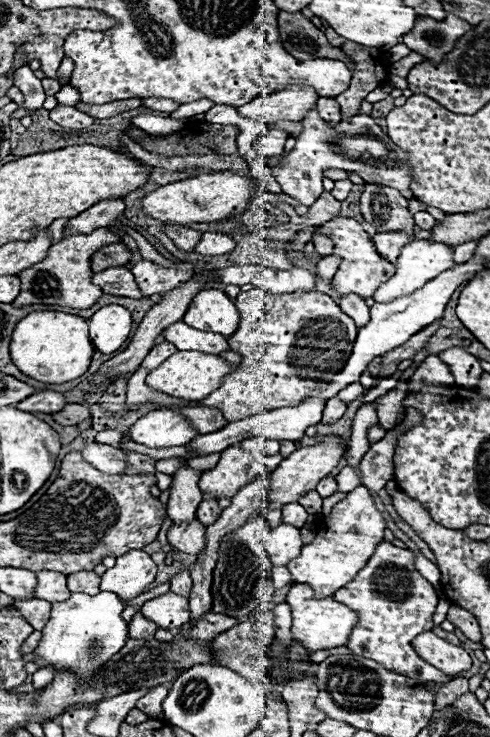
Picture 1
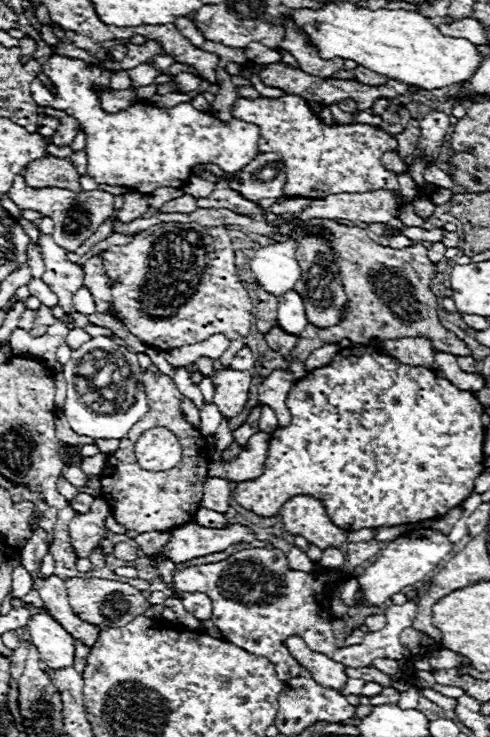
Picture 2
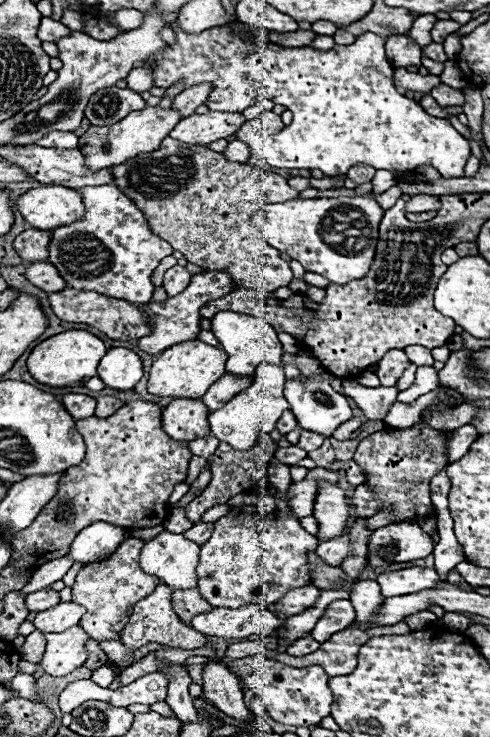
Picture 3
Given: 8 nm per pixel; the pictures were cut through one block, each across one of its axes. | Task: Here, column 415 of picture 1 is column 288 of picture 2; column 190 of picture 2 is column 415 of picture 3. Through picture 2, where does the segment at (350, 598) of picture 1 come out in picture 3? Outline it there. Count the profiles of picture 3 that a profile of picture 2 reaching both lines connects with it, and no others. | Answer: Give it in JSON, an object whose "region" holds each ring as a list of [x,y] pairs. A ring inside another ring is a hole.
{"region":[[[402,568],[402,570],[384,570],[378,576],[378,584],[382,586],[382,596],[400,596],[426,588],[434,588],[436,574],[432,568]]]}

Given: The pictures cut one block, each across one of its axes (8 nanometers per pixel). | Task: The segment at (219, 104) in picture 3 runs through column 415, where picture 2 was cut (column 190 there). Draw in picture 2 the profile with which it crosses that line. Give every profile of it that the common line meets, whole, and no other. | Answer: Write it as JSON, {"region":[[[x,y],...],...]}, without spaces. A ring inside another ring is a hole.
{"region":[[[52,54],[42,68],[54,84],[56,96],[40,80],[32,82],[30,92],[38,106],[64,110],[80,122],[80,128],[86,132],[88,174],[98,184],[124,184],[136,192],[150,194],[164,186],[180,188],[196,164],[218,164],[222,170],[234,172],[258,154],[258,128],[254,124],[242,120],[224,124],[208,112],[198,112],[190,102],[180,102],[174,108],[136,102],[126,110],[108,114],[100,108],[100,100],[92,86],[100,84],[108,88],[110,70],[86,66],[82,60],[70,60],[60,54]]]}

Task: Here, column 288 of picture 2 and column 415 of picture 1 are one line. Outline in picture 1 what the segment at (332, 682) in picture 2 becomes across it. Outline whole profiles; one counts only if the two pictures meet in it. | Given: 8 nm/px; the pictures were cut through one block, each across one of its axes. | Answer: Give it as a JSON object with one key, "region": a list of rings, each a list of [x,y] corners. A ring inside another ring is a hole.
{"region":[[[424,632],[412,640],[414,650],[418,656],[438,668],[440,672],[448,676],[456,676],[460,672],[470,670],[472,658],[462,646],[454,646],[442,638],[438,638],[434,632]]]}

